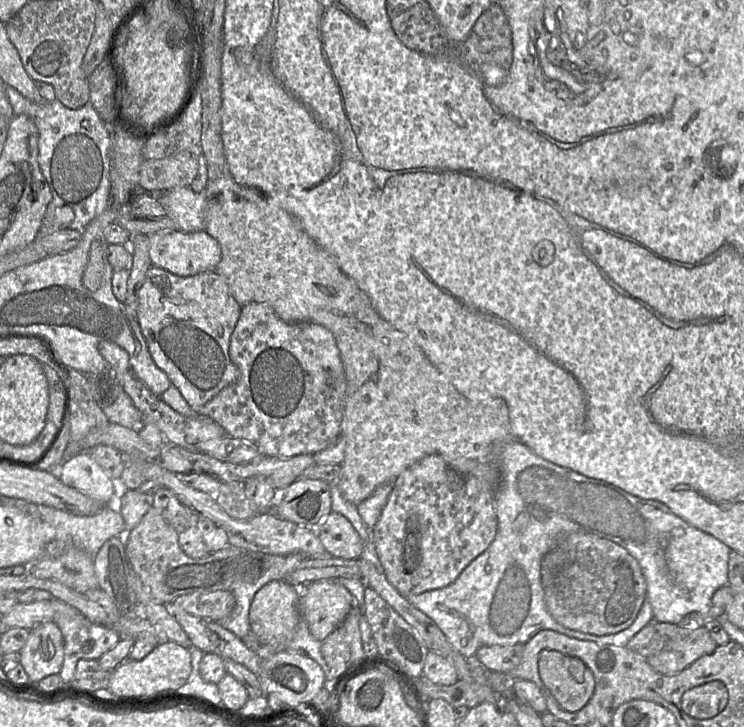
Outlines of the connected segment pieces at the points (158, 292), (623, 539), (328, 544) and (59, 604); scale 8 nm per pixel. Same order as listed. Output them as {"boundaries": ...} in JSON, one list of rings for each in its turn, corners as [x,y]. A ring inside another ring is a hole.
{"boundaries":[[[[153,265],[147,270],[139,291],[138,323],[154,362],[167,374],[194,411],[199,411],[240,376],[239,368],[230,359],[229,346],[241,310],[242,306],[232,296],[225,278],[214,271],[179,276]]],[[[508,440],[498,448],[501,487],[494,492],[498,520],[495,539],[450,585],[407,597],[417,609],[430,617],[449,643],[466,659],[474,659],[481,646],[526,644],[542,630],[552,630],[578,640],[626,647],[628,641],[652,619],[679,624],[692,612],[709,613],[714,592],[728,583],[728,545],[674,514],[664,503],[642,499],[606,481],[590,478],[556,465],[536,455],[518,440]],[[574,532],[611,540],[625,548],[639,563],[646,580],[646,599],[634,622],[626,629],[597,636],[571,630],[559,624],[547,611],[541,583],[543,557],[560,540]]],[[[332,512],[315,528],[326,553],[345,560],[359,560],[365,544],[350,521],[343,515]]],[[[52,598],[51,603],[54,609],[53,622],[59,627],[64,638],[64,661],[59,675],[62,683],[71,683],[80,660],[98,660],[117,645],[120,635],[113,627],[91,622],[75,607],[64,601]]]]}

